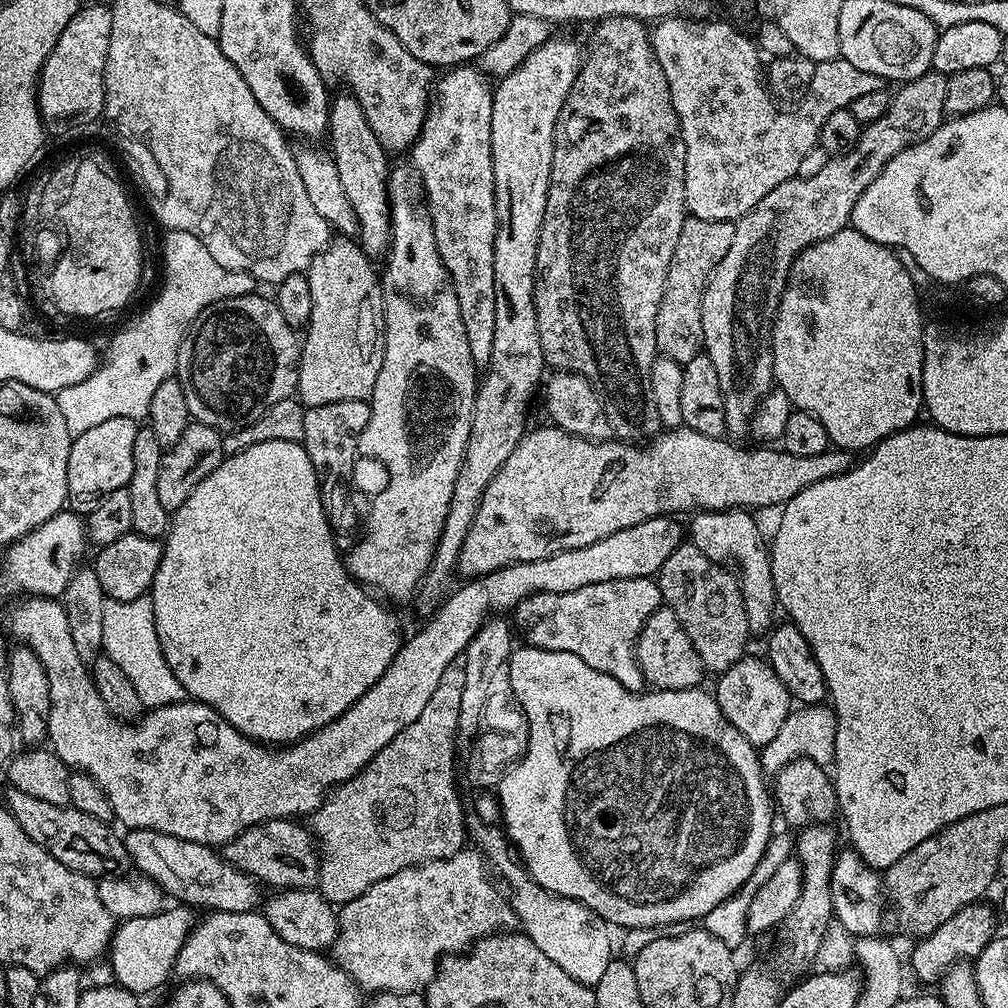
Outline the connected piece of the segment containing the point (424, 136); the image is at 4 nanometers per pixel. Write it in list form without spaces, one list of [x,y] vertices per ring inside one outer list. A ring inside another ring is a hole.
[[[476,66],[449,68],[441,76],[434,84],[435,107],[424,119],[424,129],[410,149],[410,164],[420,178],[438,254],[452,276],[454,294],[458,294],[470,354],[476,365],[486,366],[494,350],[494,238],[498,230],[494,158],[490,154],[494,88]]]

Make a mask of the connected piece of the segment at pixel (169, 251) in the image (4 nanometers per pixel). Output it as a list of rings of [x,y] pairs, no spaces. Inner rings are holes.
[[[171,230],[163,234],[164,285],[160,293],[129,328],[122,329],[113,338],[108,357],[97,363],[90,378],[55,393],[66,430],[74,438],[86,434],[86,430],[107,422],[109,418],[143,421],[150,410],[154,390],[158,390],[162,382],[173,379],[178,350],[194,318],[198,318],[198,314],[214,302],[247,296],[253,291],[254,281],[250,274],[218,266],[218,262],[210,258],[210,250],[206,250],[194,234]]]

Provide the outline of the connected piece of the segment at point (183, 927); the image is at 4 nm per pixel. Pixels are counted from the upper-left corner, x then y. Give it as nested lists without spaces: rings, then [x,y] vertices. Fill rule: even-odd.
[[[181,904],[172,907],[152,916],[125,920],[115,929],[108,958],[112,960],[113,979],[121,988],[146,996],[146,993],[160,987],[167,980],[168,974],[171,975],[177,954],[196,921],[191,907]]]

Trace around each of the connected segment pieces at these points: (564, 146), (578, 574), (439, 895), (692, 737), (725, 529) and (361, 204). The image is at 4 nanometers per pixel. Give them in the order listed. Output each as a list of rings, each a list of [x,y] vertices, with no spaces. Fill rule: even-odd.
[[[611,16],[595,25],[596,33],[592,36],[592,45],[586,48],[586,55],[580,65],[578,78],[566,98],[556,123],[554,138],[554,158],[550,170],[550,186],[546,194],[546,214],[540,231],[538,254],[536,255],[536,285],[534,286],[534,306],[538,318],[538,338],[542,338],[542,354],[549,369],[562,372],[576,372],[592,383],[600,395],[600,405],[606,410],[617,437],[628,442],[640,442],[652,438],[661,431],[658,410],[652,397],[652,367],[658,359],[655,342],[655,319],[665,285],[670,258],[673,257],[675,242],[682,230],[686,217],[684,206],[684,179],[686,178],[686,146],[680,133],[678,114],[670,98],[670,86],[658,58],[654,54],[650,28],[647,23],[629,16]]]
[[[671,515],[649,516],[646,522],[618,530],[618,534],[610,534],[590,546],[562,550],[558,554],[550,554],[550,558],[499,568],[479,582],[464,582],[440,605],[436,615],[425,623],[428,624],[425,628],[418,629],[409,640],[407,637],[401,643],[398,654],[390,666],[386,666],[382,678],[378,678],[378,682],[374,682],[374,686],[370,686],[370,690],[366,690],[366,694],[362,694],[362,698],[358,698],[350,710],[291,746],[275,748],[251,740],[226,722],[222,714],[191,698],[151,709],[141,715],[138,722],[119,720],[110,714],[102,702],[92,681],[91,671],[86,667],[86,662],[78,658],[78,650],[74,650],[74,638],[66,623],[66,610],[59,599],[46,596],[21,599],[16,602],[21,604],[9,610],[6,628],[12,636],[14,634],[20,639],[17,641],[26,642],[46,670],[46,678],[50,682],[48,740],[51,751],[69,769],[89,775],[101,787],[110,800],[115,819],[121,820],[128,830],[158,830],[186,842],[223,846],[242,834],[242,830],[267,820],[311,817],[336,785],[357,776],[397,734],[420,717],[422,710],[426,710],[426,702],[430,702],[434,690],[438,690],[442,674],[446,674],[446,670],[463,657],[468,643],[474,634],[478,634],[490,613],[504,614],[507,608],[508,611],[515,609],[524,597],[531,596],[533,592],[569,592],[598,582],[655,577],[666,558],[670,558],[670,554],[674,554],[674,550],[685,539],[685,529],[683,532],[676,520],[679,519]]]
[[[461,850],[445,860],[431,860],[425,864],[418,864],[415,868],[398,870],[398,874],[390,874],[390,878],[386,878],[382,882],[374,882],[374,886],[370,886],[370,890],[366,890],[349,904],[343,905],[338,912],[336,940],[330,949],[331,959],[334,961],[336,967],[342,969],[354,983],[360,985],[361,989],[368,991],[369,988],[369,993],[372,994],[378,992],[420,992],[427,988],[428,983],[436,977],[436,969],[445,956],[467,953],[468,949],[477,940],[481,940],[482,937],[491,936],[499,933],[501,930],[515,929],[518,924],[516,914],[512,909],[509,897],[503,891],[500,893],[501,885],[499,883],[496,885],[492,881],[493,873],[490,871],[488,861],[480,855],[479,851],[468,851]]]
[[[531,646],[523,647],[517,647],[513,651],[512,657],[508,659],[508,665],[510,666],[510,686],[514,690],[514,694],[518,698],[518,702],[528,719],[528,748],[524,752],[523,758],[513,768],[509,768],[507,772],[501,775],[498,781],[498,789],[500,788],[500,792],[498,791],[498,799],[502,813],[503,831],[506,833],[509,841],[514,845],[515,851],[518,853],[525,870],[532,876],[532,880],[538,886],[544,887],[556,896],[579,900],[589,907],[590,910],[599,914],[609,925],[615,926],[616,928],[618,926],[620,930],[627,930],[629,928],[663,929],[665,927],[664,924],[680,924],[676,926],[684,926],[689,922],[703,921],[704,916],[710,914],[710,910],[714,910],[714,906],[726,902],[726,898],[730,898],[735,892],[741,891],[745,887],[744,883],[749,883],[752,880],[754,866],[758,866],[758,862],[764,857],[764,851],[768,849],[769,844],[773,843],[774,840],[774,835],[772,836],[774,800],[770,795],[769,785],[768,788],[764,785],[766,773],[760,766],[757,745],[752,744],[746,738],[742,738],[742,734],[738,734],[738,730],[734,730],[732,723],[722,714],[715,695],[711,691],[704,692],[705,689],[703,687],[687,688],[686,690],[645,690],[642,692],[631,692],[623,688],[614,678],[610,678],[610,674],[602,674],[598,670],[594,670],[594,666],[586,666],[586,662],[582,662],[582,658],[574,658],[574,654],[562,654],[554,650],[542,650],[541,648],[533,648]]]
[[[725,508],[722,512],[697,511],[691,517],[690,543],[715,564],[731,566],[738,573],[742,606],[746,606],[749,633],[767,633],[777,619],[778,601],[772,577],[772,557],[766,536],[760,533],[751,511],[743,508]],[[740,571],[740,572],[739,572]],[[773,619],[773,620],[772,620]]]
[[[351,94],[333,95],[328,106],[327,147],[338,166],[338,182],[354,206],[354,218],[358,218],[358,243],[369,258],[383,257],[392,240],[392,203],[388,200],[389,153],[374,138],[374,130],[366,122],[362,106]]]

